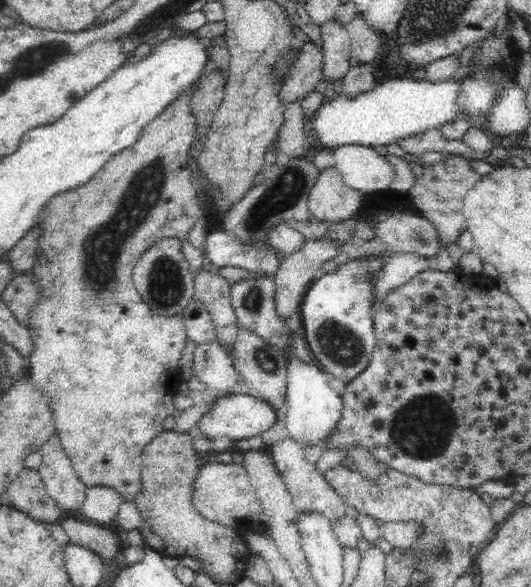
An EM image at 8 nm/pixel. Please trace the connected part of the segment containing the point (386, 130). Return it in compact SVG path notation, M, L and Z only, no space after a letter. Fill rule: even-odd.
M408 77L376 84L359 96L338 92L331 100L321 102L312 116L303 118L305 142L313 144L313 151L332 150L350 144L374 148L398 144L400 140L416 137L432 128L441 128L457 117L466 117L458 104L461 83L454 78L433 83Z

